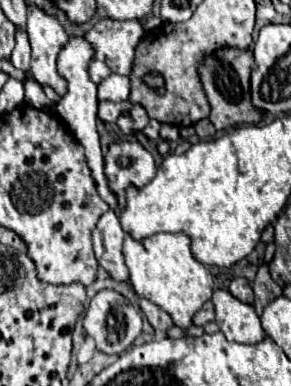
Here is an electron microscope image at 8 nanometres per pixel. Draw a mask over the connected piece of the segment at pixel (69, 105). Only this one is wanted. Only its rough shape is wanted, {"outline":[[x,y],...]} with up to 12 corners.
{"outline":[[72,36],[57,58],[68,92],[56,112],[84,146],[100,198],[118,210],[96,132],[94,48]]}

